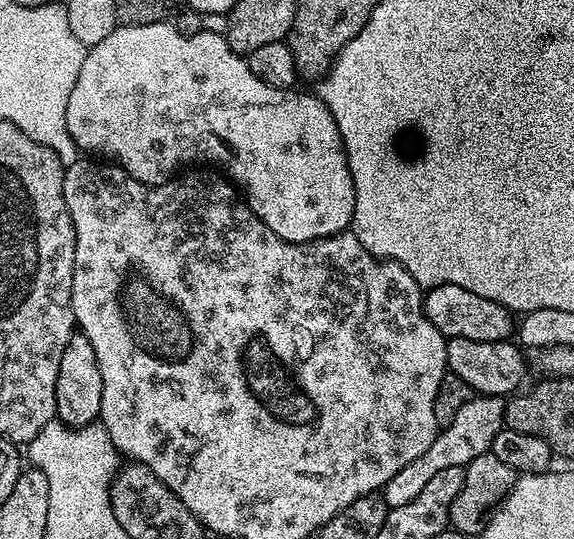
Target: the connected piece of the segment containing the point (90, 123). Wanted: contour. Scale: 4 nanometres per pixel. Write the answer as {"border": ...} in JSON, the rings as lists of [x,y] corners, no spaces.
{"border":[[[166,23],[135,25],[134,27],[119,25],[110,35],[103,37],[103,41],[99,41],[99,45],[86,50],[83,69],[79,69],[79,77],[75,77],[75,89],[71,89],[71,97],[67,97],[65,124],[67,133],[71,133],[71,141],[77,147],[78,152],[100,157],[110,164],[122,167],[127,174],[135,177],[141,183],[150,185],[168,183],[182,170],[180,167],[184,163],[208,165],[239,188],[240,194],[255,213],[255,217],[259,217],[259,221],[263,221],[263,225],[267,225],[267,229],[271,229],[271,233],[275,233],[283,241],[306,243],[350,230],[355,213],[355,185],[351,181],[345,146],[341,140],[339,129],[335,125],[335,119],[331,117],[331,113],[316,94],[304,95],[303,92],[297,90],[284,91],[259,81],[259,77],[255,77],[255,73],[251,73],[248,58],[235,54],[224,35],[216,35],[210,31],[202,30],[193,35],[185,35],[182,31],[177,31]]]}

